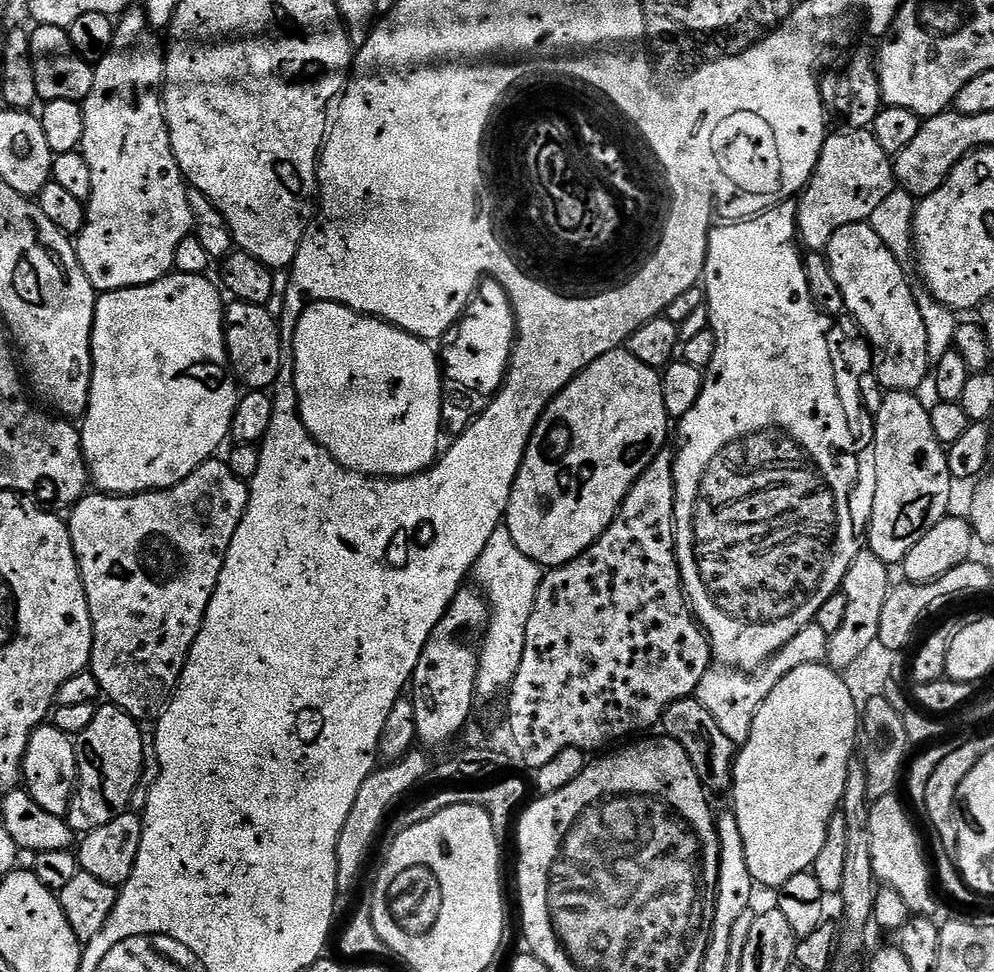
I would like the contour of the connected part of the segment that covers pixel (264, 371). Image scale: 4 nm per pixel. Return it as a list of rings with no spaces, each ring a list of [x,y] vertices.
[[[229,303],[224,310],[224,345],[228,347],[230,371],[245,389],[271,389],[278,378],[282,345],[277,317],[271,316],[265,305]]]

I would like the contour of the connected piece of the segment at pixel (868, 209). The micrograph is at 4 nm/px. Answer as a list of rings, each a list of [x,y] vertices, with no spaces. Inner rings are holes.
[[[840,130],[837,136],[829,135],[822,146],[818,166],[809,178],[804,191],[799,193],[796,206],[796,226],[803,247],[808,250],[827,249],[828,239],[842,226],[871,221],[874,210],[882,198],[894,190],[894,160],[878,146],[878,138],[870,130]]]

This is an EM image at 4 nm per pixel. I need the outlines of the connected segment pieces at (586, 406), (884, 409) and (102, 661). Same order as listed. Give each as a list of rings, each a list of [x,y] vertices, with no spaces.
[[[627,350],[602,354],[602,358],[590,362],[590,366],[586,366],[586,370],[578,373],[549,402],[536,424],[536,429],[532,431],[524,461],[518,470],[512,493],[508,499],[506,527],[514,538],[514,546],[518,546],[518,550],[522,550],[522,554],[526,554],[526,558],[530,558],[534,563],[548,570],[560,568],[564,564],[570,563],[574,558],[581,556],[608,529],[610,522],[614,522],[626,494],[632,489],[636,479],[646,470],[646,466],[650,466],[650,462],[659,452],[665,451],[667,444],[664,443],[668,440],[668,424],[670,425],[670,418],[666,414],[666,402],[662,398],[662,382],[660,381],[660,372],[657,369],[646,366],[646,362],[638,362],[638,358],[634,358],[634,354],[630,354]]]
[[[889,391],[880,401],[880,409],[874,413],[876,420],[876,449],[872,460],[876,463],[876,489],[872,492],[872,521],[868,524],[867,547],[889,566],[899,565],[906,554],[926,534],[926,530],[949,515],[948,503],[952,500],[954,481],[948,465],[945,445],[934,438],[934,428],[930,426],[929,405],[919,400],[916,392]]]
[[[223,459],[207,460],[198,470],[190,474],[182,482],[172,488],[162,488],[159,492],[135,492],[133,496],[113,496],[111,494],[85,494],[77,503],[71,505],[72,517],[67,517],[68,533],[74,546],[76,561],[80,567],[80,577],[86,590],[86,598],[90,606],[92,619],[92,662],[90,671],[98,682],[101,693],[107,703],[117,704],[126,714],[130,714],[137,722],[148,722],[159,717],[168,707],[168,701],[180,683],[180,671],[188,657],[190,646],[198,634],[204,621],[206,606],[214,594],[214,586],[218,586],[218,574],[222,574],[222,566],[226,558],[226,550],[234,538],[234,530],[238,530],[238,522],[242,522],[244,511],[248,508],[249,485],[239,480],[228,468]]]

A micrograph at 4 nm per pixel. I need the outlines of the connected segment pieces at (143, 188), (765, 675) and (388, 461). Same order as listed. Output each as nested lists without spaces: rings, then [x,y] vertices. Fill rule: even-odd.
[[[140,6],[129,8],[127,12],[123,13],[115,21],[114,27],[116,33],[112,39],[110,50],[95,65],[94,86],[90,90],[88,97],[82,101],[84,110],[84,143],[82,145],[82,154],[90,166],[90,198],[86,201],[84,225],[80,233],[75,237],[74,247],[78,262],[82,266],[86,278],[90,278],[90,282],[97,293],[117,292],[123,288],[146,286],[169,275],[173,271],[174,250],[178,248],[178,242],[182,242],[182,238],[193,235],[194,232],[192,211],[188,206],[189,185],[186,183],[184,175],[180,172],[179,166],[176,165],[174,150],[170,146],[170,134],[164,121],[162,89],[164,87],[165,49],[162,47],[161,37],[160,40],[156,37],[159,35],[154,31],[152,25],[148,23],[148,19],[144,17],[144,9]]]
[[[813,622],[798,630],[798,634],[794,634],[794,638],[790,638],[790,642],[782,646],[782,650],[773,654],[755,672],[742,672],[739,668],[723,666],[708,668],[706,674],[702,674],[702,682],[698,682],[694,697],[710,712],[711,717],[718,722],[719,729],[730,738],[730,742],[735,746],[742,745],[746,738],[750,738],[754,714],[758,714],[770,690],[774,690],[774,686],[778,686],[778,682],[782,682],[782,678],[786,678],[790,670],[798,670],[798,666],[822,664],[827,661],[828,637],[826,630],[822,630],[822,626]]]
[[[318,300],[307,305],[298,318],[290,345],[290,351],[292,351],[290,359],[294,366],[292,384],[296,387],[296,410],[300,413],[301,422],[304,423],[306,430],[314,437],[317,444],[321,444],[343,468],[348,468],[351,472],[361,472],[367,476],[381,478],[403,478],[416,476],[419,472],[431,468],[441,451],[440,430],[442,431],[444,392],[441,361],[438,359],[437,349],[432,348],[435,347],[427,340],[419,340],[414,334],[396,328],[393,324],[387,324],[385,320],[375,320],[373,316],[361,316],[360,313],[341,304],[335,304],[329,300]]]

